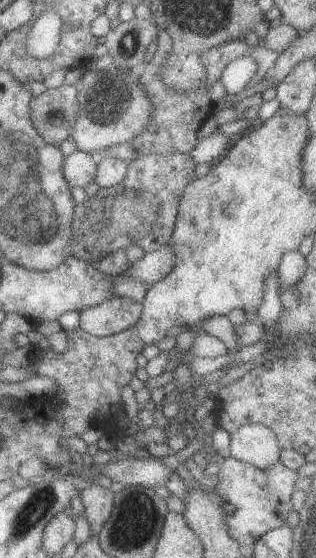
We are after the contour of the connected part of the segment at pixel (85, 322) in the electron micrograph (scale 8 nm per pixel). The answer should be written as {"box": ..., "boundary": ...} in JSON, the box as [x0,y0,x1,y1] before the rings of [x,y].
{"box":[78,295,141,337],"boundary":[[[113,295],[78,312],[78,328],[97,337],[116,334],[139,319],[141,308],[139,302]]]}

